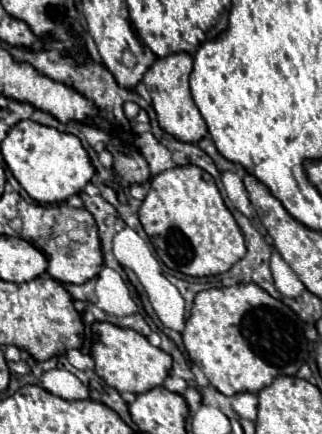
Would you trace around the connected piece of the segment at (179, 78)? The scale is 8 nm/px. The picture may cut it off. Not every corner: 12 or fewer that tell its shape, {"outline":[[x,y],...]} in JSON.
{"outline":[[192,56],[156,58],[142,82],[160,128],[182,142],[208,134],[188,86]]}

